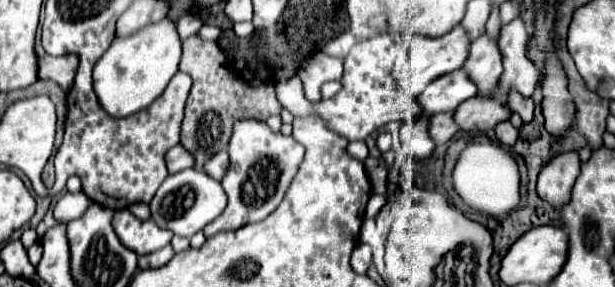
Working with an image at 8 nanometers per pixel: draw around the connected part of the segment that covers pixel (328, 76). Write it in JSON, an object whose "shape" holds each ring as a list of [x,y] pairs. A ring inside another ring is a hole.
{"shape":[[[319,51],[307,57],[299,69],[299,79],[303,81],[305,95],[311,97],[311,101],[319,101],[321,93],[319,87],[327,81],[339,81],[343,75],[343,61],[329,57],[327,53]]]}

